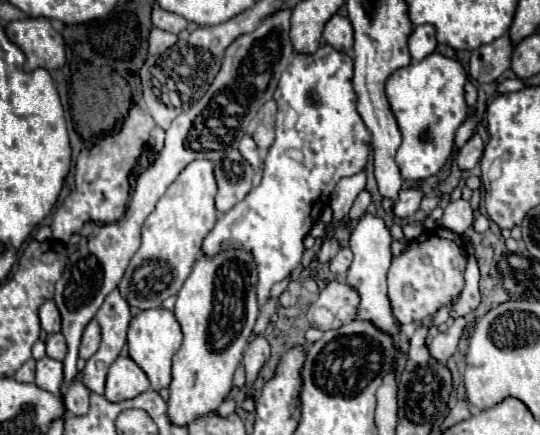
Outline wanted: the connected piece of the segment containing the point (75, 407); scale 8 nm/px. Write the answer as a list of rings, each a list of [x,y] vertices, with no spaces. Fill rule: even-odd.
[[[77,372],[73,382],[63,390],[63,402],[65,402],[69,412],[73,412],[77,416],[83,416],[89,410],[89,394],[91,392],[81,382],[81,372]]]

